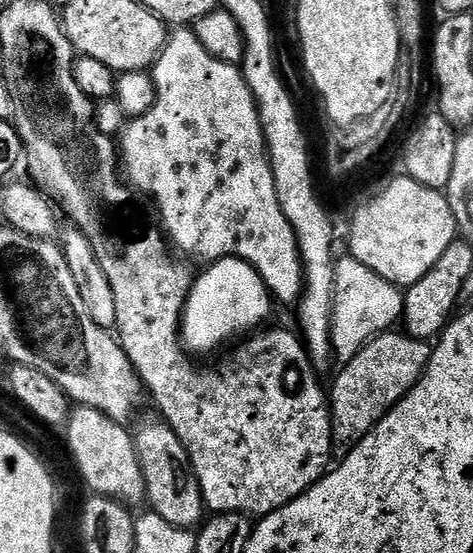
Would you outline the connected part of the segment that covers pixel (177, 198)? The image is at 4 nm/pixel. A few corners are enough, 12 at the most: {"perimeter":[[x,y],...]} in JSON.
{"perimeter":[[178,27],[120,169],[169,244],[302,296],[241,68]]}

